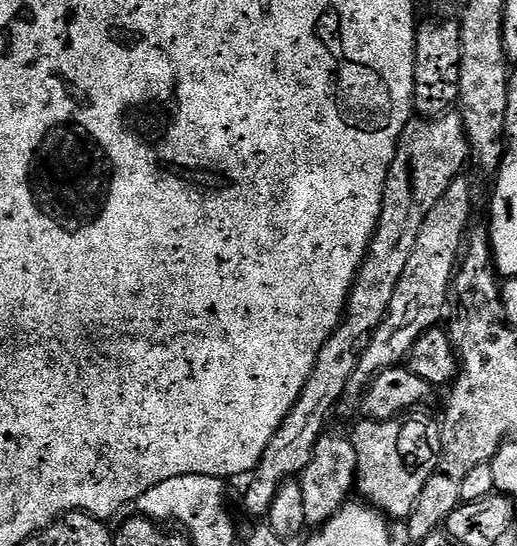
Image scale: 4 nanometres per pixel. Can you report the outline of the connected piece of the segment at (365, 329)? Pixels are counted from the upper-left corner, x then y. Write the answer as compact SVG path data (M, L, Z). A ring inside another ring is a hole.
M449 110L443 116L431 118L413 118L402 130L400 141L396 143L396 156L388 168L388 181L384 184L384 197L380 207L380 217L376 223L376 233L373 234L368 244L368 252L356 272L356 280L352 283L352 291L348 293L348 303L344 306L340 324L322 346L312 367L312 373L306 384L302 386L302 392L298 394L298 400L294 402L290 414L286 414L282 426L278 426L274 438L270 438L270 446L266 446L256 471L251 473L247 481L249 484L244 492L244 508L250 515L260 516L256 518L267 517L278 489L291 478L299 477L310 462L314 454L314 446L321 436L325 435L327 428L324 427L328 424L328 415L335 410L336 403L339 402L344 391L350 388L361 354L366 350L370 338L374 338L380 323L384 321L384 315L387 314L390 306L390 298L394 298L394 290L402 278L402 270L406 270L406 262L410 262L410 254L414 250L414 242L418 242L418 230L422 230L422 222L426 214L434 210L434 202L438 202L438 198L446 194L450 182L463 173L460 171L463 170L464 163L468 164L469 160L468 136L464 132L463 118L459 111Z

